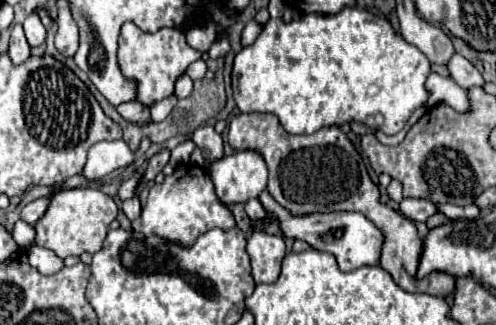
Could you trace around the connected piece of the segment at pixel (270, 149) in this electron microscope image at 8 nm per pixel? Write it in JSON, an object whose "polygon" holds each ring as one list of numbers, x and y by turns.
{"polygon":[[241,113,229,123,229,145,233,149,253,149,263,155,269,167,267,191,291,213,359,211,369,221,373,221,383,233,379,265,389,271,393,281,403,291,429,293,439,297,445,297,445,293,455,293,455,277,445,273,431,273,421,281,413,281,421,255,421,239,417,235,415,223,379,201,379,187,369,179,361,155,339,127,321,127,311,135,291,135,281,127,275,115]]}

